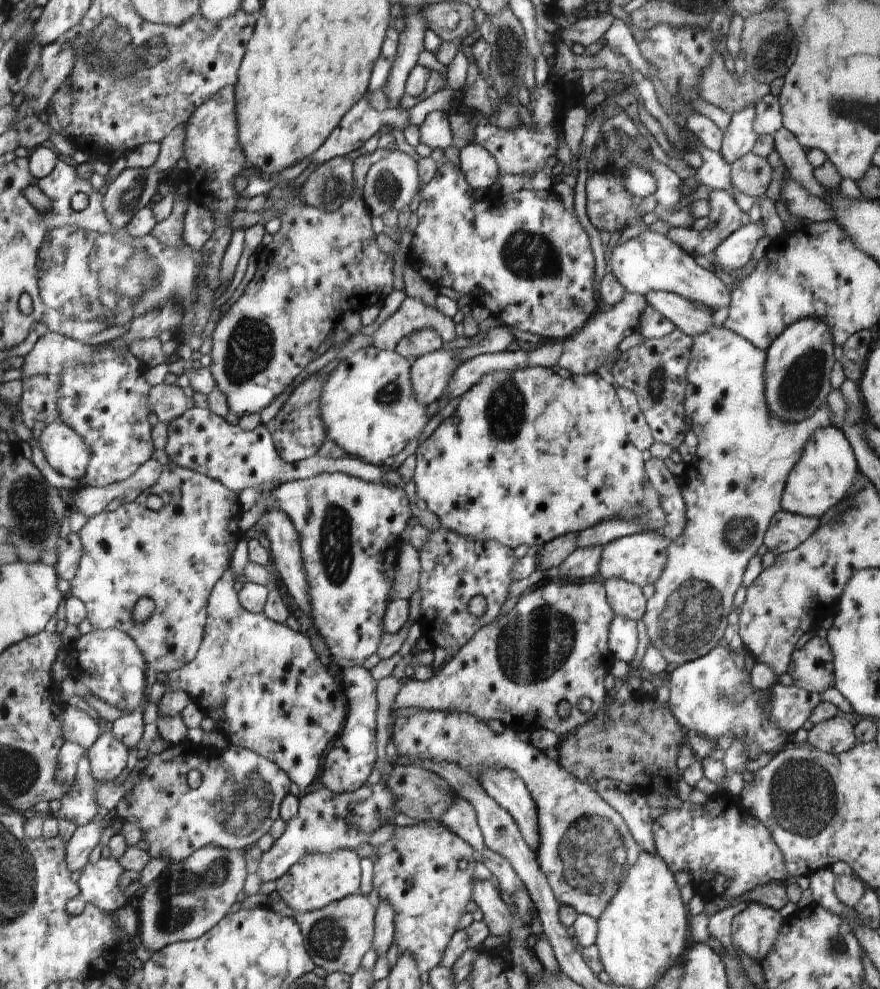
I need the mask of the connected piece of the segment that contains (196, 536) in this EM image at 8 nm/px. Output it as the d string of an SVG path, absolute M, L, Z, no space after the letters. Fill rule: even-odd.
M169 462L162 466L159 479L150 488L142 491L135 500L132 500L130 503L122 503L116 510L102 511L100 514L89 518L86 524L77 531L79 540L82 543L82 556L79 558L80 562L78 563L76 574L70 581L71 587L68 593L79 598L84 603L88 622L92 624L94 630L110 628L124 631L140 646L140 650L143 651L144 658L147 660L148 668L156 670L158 674L175 672L175 670L181 669L190 661L194 661L199 652L199 646L203 642L202 636L205 636L207 626L206 600L208 600L208 596L211 596L214 586L222 580L223 574L228 570L232 552L234 552L234 548L236 548L236 542L238 542L238 538L242 536L242 534L240 534L241 528L238 528L238 522L241 522L240 514L242 514L242 506L238 504L238 493L236 491L230 492L229 488L224 488L223 483L210 478L208 475L200 474L199 471L190 470L189 468ZM151 494L157 494L162 498L164 504L159 510L151 510L146 507L146 499ZM142 596L150 598L150 600L154 602L155 608L154 614L150 614L150 617L145 622L139 623L132 619L132 610Z

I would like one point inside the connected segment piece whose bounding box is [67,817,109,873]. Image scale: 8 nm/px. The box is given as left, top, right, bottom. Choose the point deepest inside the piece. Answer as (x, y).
(86, 837)

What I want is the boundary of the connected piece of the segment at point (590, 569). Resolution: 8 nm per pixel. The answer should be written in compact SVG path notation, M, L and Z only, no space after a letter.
M601 546L574 549L559 566L558 579L573 581L594 578L594 574L598 572L601 552Z

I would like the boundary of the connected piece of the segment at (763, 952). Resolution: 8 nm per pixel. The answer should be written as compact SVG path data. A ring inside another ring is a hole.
M751 902L732 920L732 944L758 962L767 957L774 946L780 927L783 925L780 913L769 906Z

